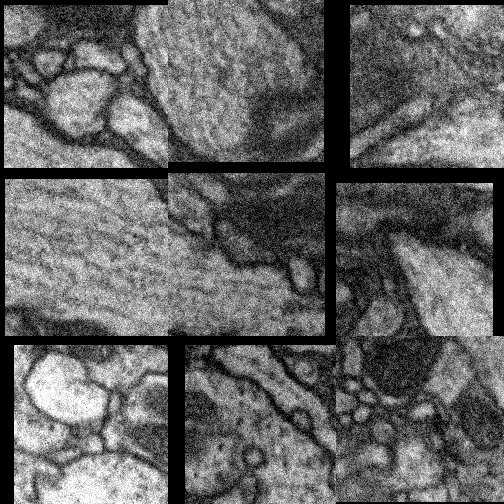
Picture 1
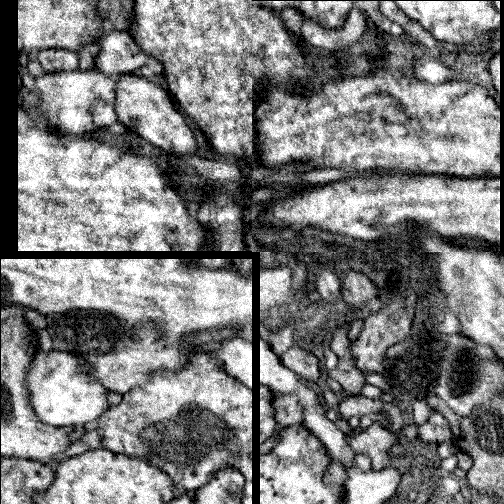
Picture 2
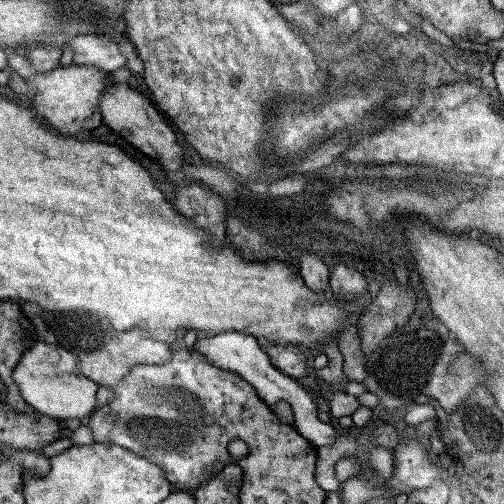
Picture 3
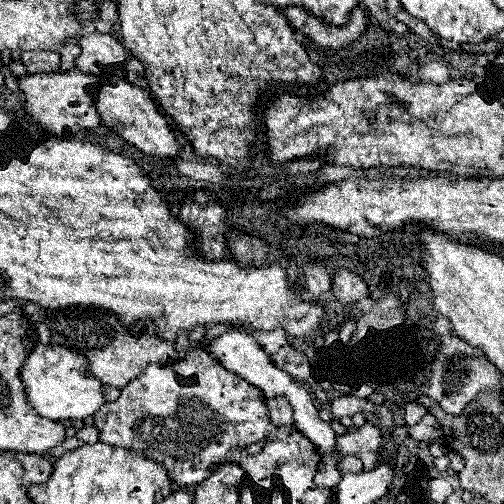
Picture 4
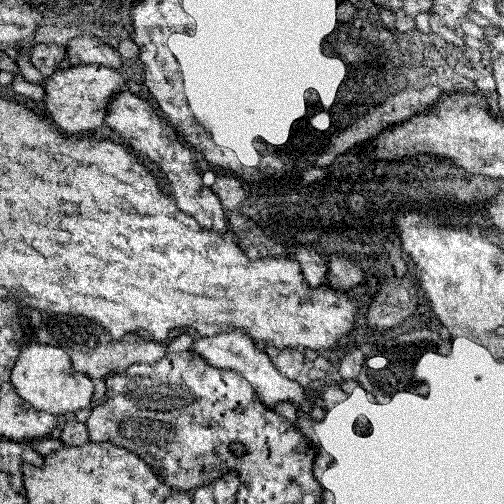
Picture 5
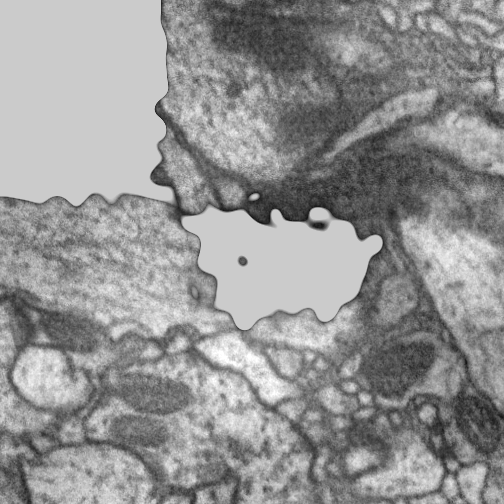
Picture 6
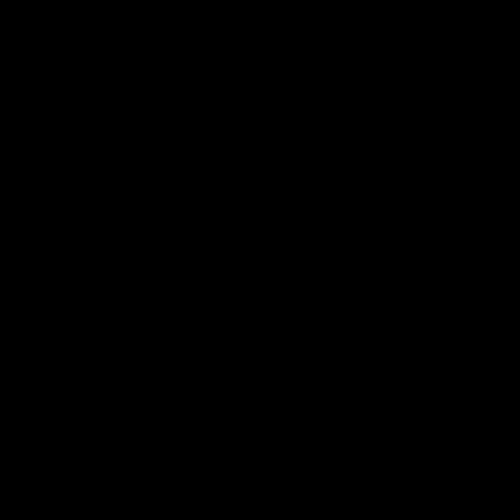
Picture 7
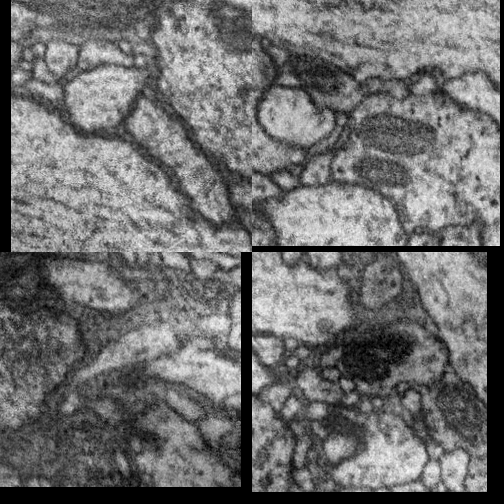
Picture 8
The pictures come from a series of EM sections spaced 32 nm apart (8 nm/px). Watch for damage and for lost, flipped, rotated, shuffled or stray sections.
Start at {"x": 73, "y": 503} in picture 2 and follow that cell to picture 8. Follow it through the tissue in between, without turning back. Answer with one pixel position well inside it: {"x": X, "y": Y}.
{"x": 340, "y": 227}

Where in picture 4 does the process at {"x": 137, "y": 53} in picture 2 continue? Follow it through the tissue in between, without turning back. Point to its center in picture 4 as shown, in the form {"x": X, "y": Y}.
{"x": 102, "y": 55}

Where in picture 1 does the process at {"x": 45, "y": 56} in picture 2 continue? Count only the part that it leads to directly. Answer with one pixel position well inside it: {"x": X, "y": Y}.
{"x": 49, "y": 63}

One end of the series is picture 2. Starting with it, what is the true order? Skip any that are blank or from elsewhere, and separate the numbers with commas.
2, 4, 3, 1, 5, 6, 8

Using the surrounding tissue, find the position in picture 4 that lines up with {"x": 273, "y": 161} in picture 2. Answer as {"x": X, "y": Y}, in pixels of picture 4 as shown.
{"x": 278, "y": 160}

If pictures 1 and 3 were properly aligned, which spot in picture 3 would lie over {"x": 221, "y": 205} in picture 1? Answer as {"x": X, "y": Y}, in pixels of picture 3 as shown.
{"x": 232, "y": 201}

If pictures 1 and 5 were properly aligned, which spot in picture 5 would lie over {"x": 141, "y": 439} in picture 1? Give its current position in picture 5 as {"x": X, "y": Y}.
{"x": 128, "y": 430}

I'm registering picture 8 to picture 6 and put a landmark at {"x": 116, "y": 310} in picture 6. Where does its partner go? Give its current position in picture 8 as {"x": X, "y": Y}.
{"x": 364, "y": 51}

